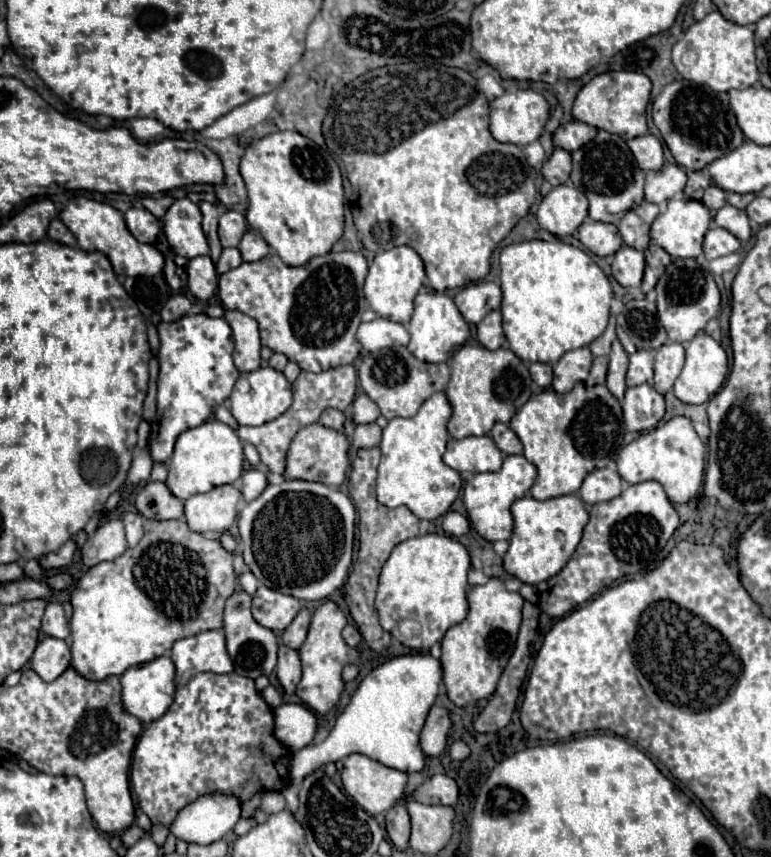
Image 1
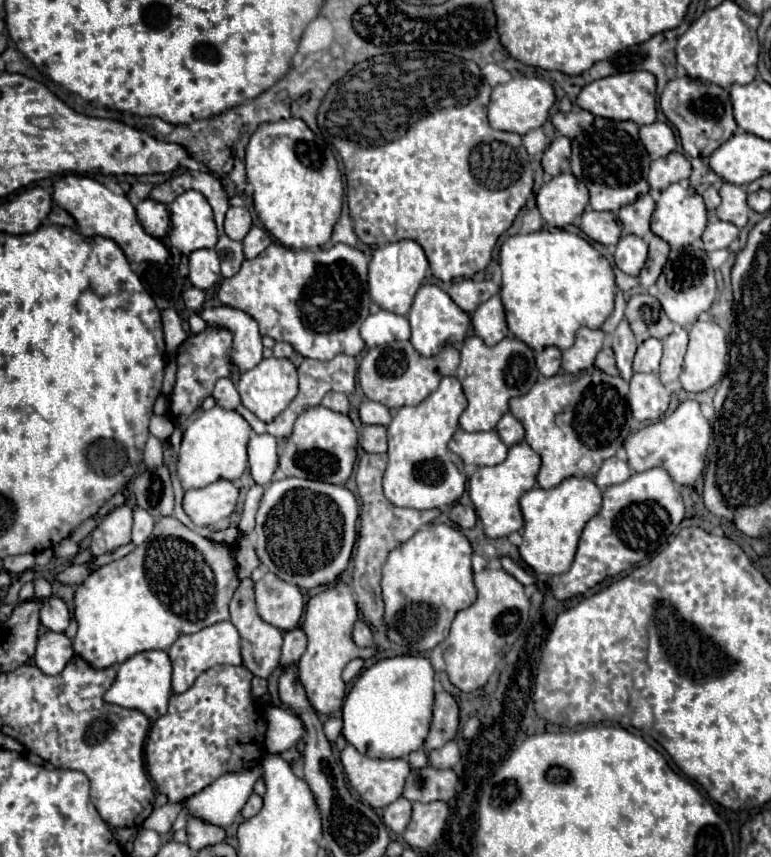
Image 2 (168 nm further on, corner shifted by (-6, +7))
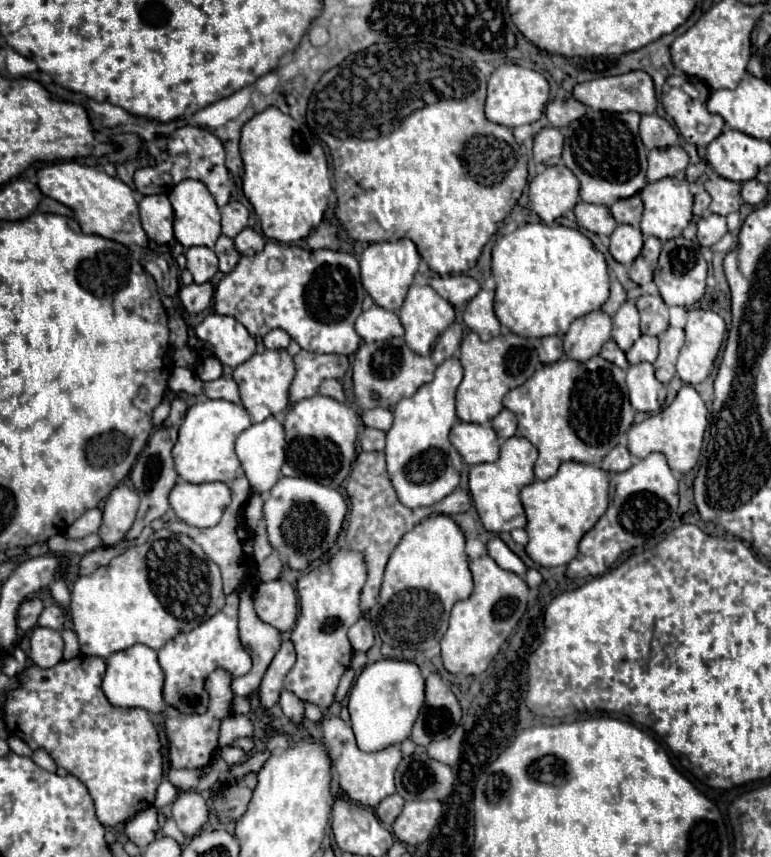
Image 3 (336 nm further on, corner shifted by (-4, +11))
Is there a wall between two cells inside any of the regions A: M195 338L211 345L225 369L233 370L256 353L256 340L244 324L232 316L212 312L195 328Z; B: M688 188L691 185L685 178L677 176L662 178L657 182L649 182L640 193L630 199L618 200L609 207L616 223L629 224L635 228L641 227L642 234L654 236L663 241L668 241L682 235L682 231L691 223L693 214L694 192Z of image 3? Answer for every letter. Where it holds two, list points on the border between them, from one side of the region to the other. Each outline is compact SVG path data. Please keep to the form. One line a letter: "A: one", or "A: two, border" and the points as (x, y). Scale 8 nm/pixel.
A: one
B: two, border (639, 193), (643, 202), (641, 226)

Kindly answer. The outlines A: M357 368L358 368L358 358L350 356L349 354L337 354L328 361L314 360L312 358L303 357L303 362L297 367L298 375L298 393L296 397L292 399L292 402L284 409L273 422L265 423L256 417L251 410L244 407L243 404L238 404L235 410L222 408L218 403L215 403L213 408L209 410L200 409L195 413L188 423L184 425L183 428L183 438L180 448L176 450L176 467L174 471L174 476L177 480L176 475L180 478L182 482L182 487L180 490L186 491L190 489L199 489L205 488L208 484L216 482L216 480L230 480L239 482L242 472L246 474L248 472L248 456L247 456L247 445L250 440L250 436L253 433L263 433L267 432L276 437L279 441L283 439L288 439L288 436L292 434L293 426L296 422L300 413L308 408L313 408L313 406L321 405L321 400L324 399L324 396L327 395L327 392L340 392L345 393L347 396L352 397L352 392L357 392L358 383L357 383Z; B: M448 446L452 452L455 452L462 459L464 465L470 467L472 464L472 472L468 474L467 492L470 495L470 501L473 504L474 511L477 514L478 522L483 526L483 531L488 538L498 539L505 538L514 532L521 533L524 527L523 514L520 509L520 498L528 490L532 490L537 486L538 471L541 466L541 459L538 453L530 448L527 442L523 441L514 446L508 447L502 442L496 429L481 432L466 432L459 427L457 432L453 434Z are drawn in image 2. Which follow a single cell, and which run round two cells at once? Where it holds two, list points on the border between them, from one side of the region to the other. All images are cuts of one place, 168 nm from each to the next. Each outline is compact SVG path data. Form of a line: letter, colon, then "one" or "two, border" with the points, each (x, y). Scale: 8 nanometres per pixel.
A: two, border (235, 411), (241, 415), (253, 432)
B: two, border (509, 447), (505, 458), (500, 463), (473, 468)

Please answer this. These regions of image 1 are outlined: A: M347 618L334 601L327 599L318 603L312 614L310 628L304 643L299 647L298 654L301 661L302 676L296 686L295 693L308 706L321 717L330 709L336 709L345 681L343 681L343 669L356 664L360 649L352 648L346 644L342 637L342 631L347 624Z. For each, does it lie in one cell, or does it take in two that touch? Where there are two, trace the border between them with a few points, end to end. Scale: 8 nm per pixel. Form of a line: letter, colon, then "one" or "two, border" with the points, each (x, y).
A: one

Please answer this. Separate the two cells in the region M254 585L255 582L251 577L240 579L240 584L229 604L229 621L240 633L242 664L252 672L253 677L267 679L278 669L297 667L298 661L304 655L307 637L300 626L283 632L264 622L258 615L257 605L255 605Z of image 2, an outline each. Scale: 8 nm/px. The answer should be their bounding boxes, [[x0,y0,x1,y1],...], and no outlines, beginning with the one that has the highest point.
[[229,577,283,679],[279,626,307,670]]

